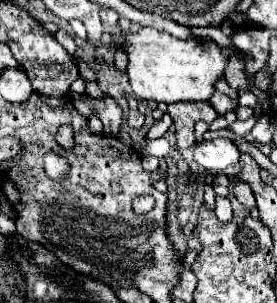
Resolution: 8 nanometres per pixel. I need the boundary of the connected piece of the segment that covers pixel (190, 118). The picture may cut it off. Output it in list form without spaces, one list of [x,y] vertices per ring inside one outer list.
[[[176,102],[168,106],[168,114],[174,118],[174,124],[176,124],[176,148],[178,150],[196,144],[194,124],[198,120],[212,122],[214,118],[218,118],[218,114],[208,102]]]

